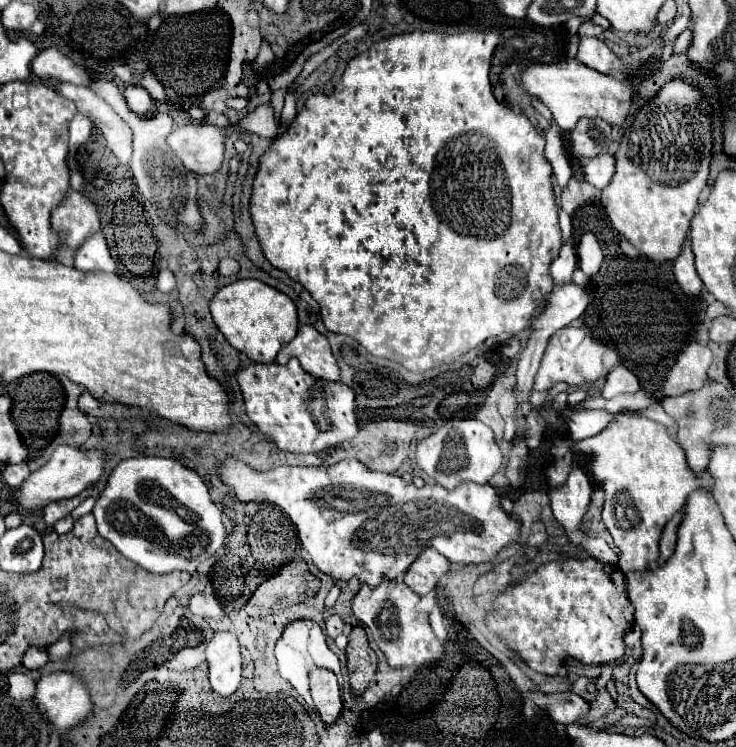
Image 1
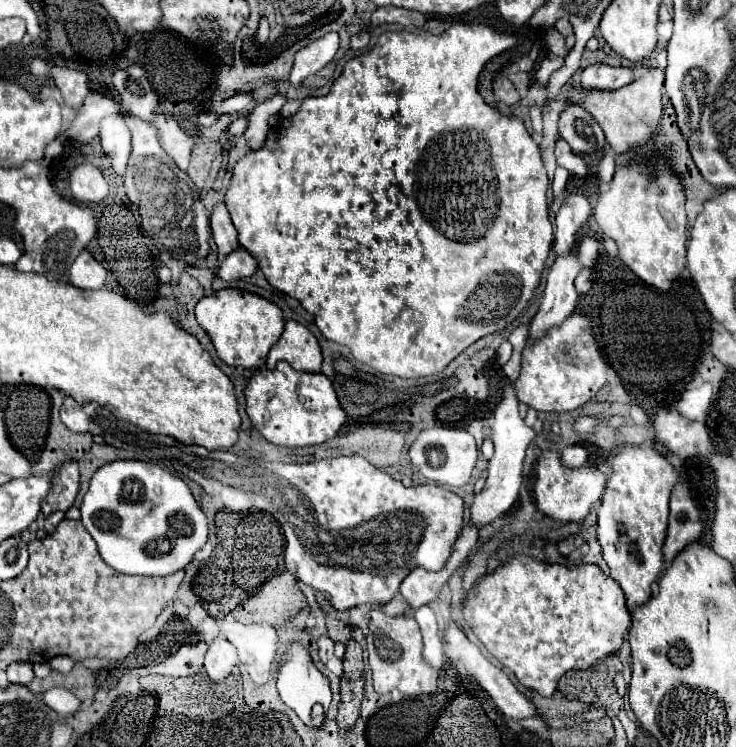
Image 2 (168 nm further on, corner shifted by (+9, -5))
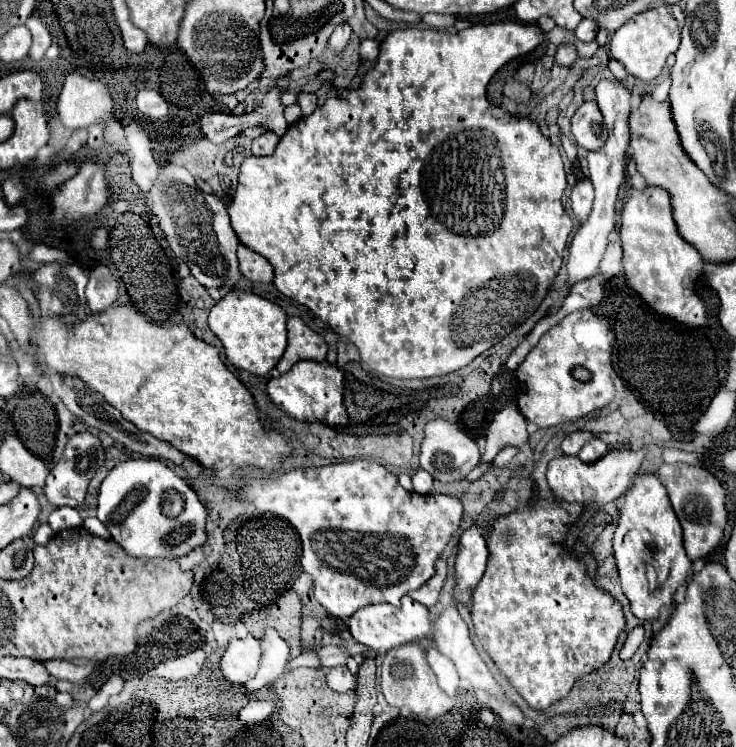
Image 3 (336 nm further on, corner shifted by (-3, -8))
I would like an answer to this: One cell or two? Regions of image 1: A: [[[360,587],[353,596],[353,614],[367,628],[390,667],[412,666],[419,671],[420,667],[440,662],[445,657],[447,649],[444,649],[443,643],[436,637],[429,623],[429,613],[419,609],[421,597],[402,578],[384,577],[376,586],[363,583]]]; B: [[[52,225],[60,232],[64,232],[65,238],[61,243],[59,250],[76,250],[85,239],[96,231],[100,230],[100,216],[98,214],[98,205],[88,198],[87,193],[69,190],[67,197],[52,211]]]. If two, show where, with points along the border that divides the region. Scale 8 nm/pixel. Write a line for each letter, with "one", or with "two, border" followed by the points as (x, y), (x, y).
A: one
B: one

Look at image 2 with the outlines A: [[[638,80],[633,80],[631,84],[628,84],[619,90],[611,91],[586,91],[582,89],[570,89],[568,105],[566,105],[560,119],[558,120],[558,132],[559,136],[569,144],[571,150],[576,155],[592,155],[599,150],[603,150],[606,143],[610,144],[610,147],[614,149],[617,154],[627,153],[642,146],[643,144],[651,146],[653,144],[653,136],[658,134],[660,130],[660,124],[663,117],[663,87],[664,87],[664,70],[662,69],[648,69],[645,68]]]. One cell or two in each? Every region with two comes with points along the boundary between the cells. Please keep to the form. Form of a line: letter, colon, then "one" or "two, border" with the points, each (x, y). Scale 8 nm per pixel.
A: two, border (568, 104), (575, 103), (581, 105), (602, 128), (604, 139), (607, 142)

